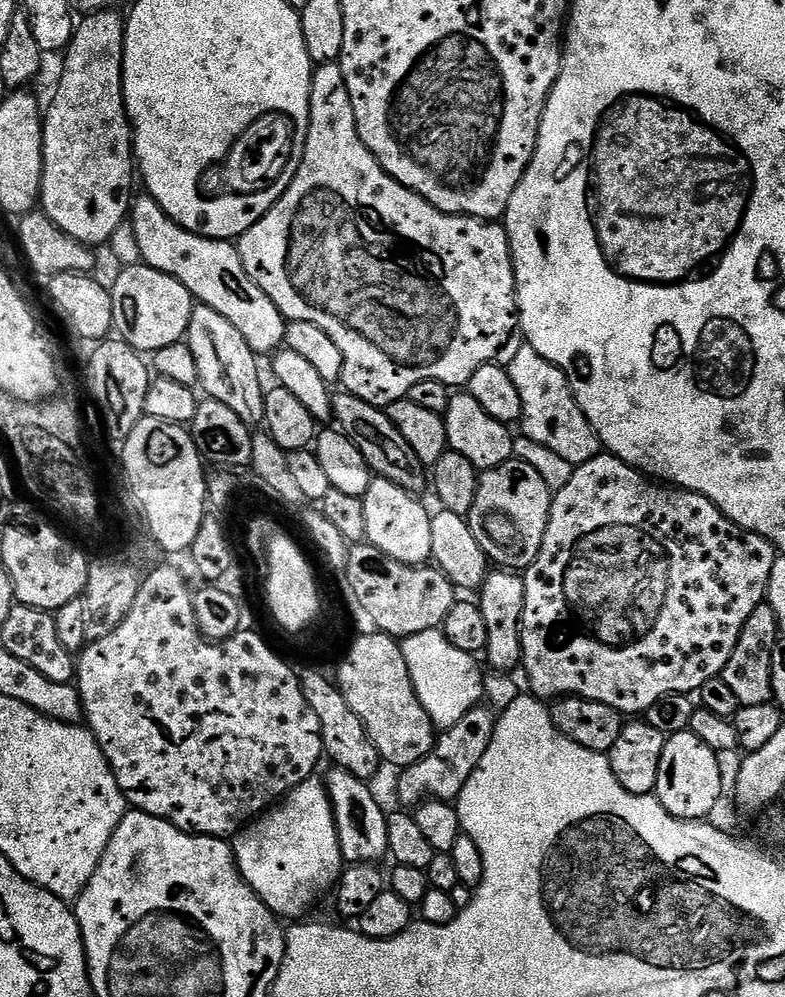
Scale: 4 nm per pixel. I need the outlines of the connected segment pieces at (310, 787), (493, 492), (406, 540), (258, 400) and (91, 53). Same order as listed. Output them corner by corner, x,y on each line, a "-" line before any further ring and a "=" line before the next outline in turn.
316,779
302,781
275,807
241,828
231,841
242,878
278,918
303,917
300,915
310,911
312,903
335,885
342,871
332,803
325,781
=
511,459
479,473
480,485
467,514
470,531
489,561
500,570
523,570
538,558
552,509
554,492
534,466
=
373,479
364,495
366,506
366,540
382,554
403,564
424,566
432,559
430,550
430,522
432,516
424,504
413,493
402,490
389,480
=
198,304
193,307
191,314
191,322
188,327
188,335
186,343
191,346
194,353
195,361
198,365
199,385
209,399
225,403
246,424
251,428
258,427
265,423
265,387
262,386
262,378
260,376
260,368
258,366
259,359
255,352
250,350
249,343
246,338
222,314
218,314
216,310
210,307
=
105,10
93,12
85,15
84,20
75,25
75,32
69,42
64,57
64,73
60,76
60,81
56,84
56,93
52,96
52,101
46,104
46,111
42,116
44,126
44,173
40,183
39,203
42,210
48,217
66,234
70,234
78,242
89,246
96,244
107,245
112,239
114,230
120,228
125,223
126,217
130,212
130,201
133,199
132,176
134,180
134,149
132,146
132,126
128,123
128,111
124,109
124,26
126,23
123,15
119,16
119,11

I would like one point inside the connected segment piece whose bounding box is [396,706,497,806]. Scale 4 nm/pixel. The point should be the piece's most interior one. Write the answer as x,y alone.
440,776

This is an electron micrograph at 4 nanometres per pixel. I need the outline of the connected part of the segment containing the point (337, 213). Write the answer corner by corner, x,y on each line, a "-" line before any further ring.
339,63
319,65
312,73
310,90
310,114
308,115
308,137
304,143
304,153
296,176
290,186
278,198
278,202
261,220
254,222
235,241
242,266
250,278
278,306
285,321
314,322
318,330
330,334
334,346
342,350
342,374
340,384
343,391
351,396
362,398
376,408
387,409
395,400
405,399
408,391
423,380
437,380
456,390
458,386
467,386
474,370
490,363
507,366
518,354
522,343
520,317
516,310
516,275
512,265
512,247
508,241
508,231
503,223
479,220
473,216
451,216
426,202
414,190
399,184
393,176
374,158
374,154
362,142
358,126
354,122
354,106
350,106
350,90
346,90
346,78
342,78

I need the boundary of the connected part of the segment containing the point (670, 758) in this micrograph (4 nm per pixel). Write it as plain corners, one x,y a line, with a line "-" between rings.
691,730
679,732
673,736
667,737
662,750
662,760
658,762
658,780
656,782
656,791
654,793
658,802
671,816
677,816
679,820
699,820
707,821
708,816
720,804
720,795
724,792
724,776
720,773
721,757
702,738
695,736

